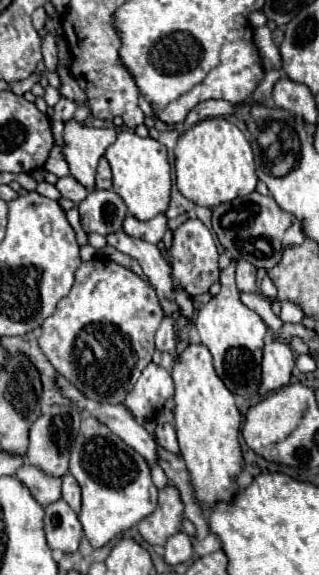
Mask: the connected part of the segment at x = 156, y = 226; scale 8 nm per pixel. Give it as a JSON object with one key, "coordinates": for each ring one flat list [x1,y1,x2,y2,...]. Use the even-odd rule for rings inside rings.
{"coordinates":[[127,215,127,219,123,221,123,231,129,237,137,237,137,239,143,239,143,241,149,241,149,243,155,243,155,245,163,239,165,229,167,229,167,217,165,215,157,215,151,221,145,221,145,223]]}

